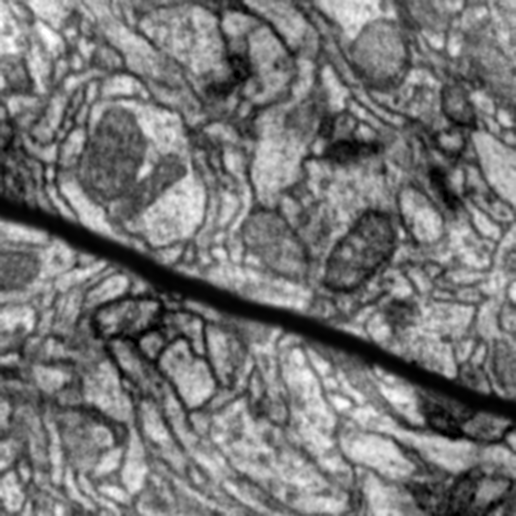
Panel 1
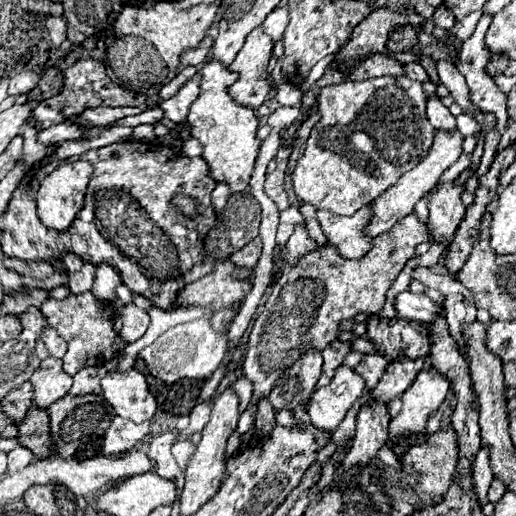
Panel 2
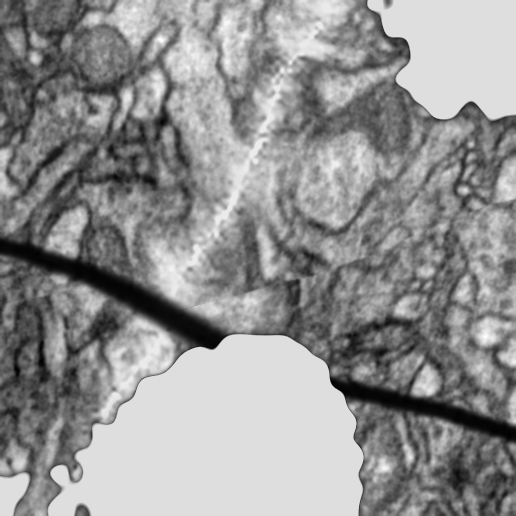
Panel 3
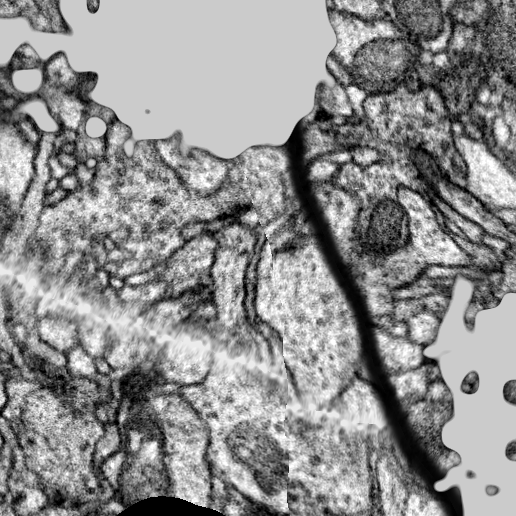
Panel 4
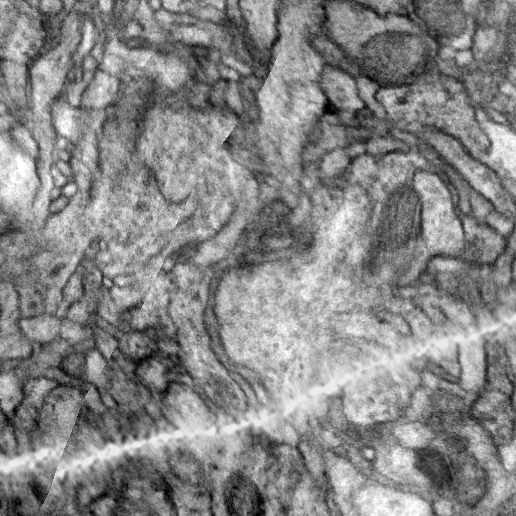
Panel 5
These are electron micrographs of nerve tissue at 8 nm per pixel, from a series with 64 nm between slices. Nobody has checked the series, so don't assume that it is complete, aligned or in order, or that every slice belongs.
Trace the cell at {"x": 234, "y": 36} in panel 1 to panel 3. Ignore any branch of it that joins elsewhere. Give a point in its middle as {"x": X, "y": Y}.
{"x": 258, "y": 1}

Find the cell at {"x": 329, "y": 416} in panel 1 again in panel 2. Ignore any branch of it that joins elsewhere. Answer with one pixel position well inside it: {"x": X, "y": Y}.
{"x": 207, "y": 469}

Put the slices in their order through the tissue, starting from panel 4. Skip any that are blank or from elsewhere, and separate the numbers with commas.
4, 5, 3, 2, 1

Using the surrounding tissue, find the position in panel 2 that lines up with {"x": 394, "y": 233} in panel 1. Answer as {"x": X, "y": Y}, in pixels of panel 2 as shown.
{"x": 97, "y": 214}

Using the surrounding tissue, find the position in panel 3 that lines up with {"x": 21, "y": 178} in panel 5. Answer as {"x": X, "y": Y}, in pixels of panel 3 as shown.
{"x": 515, "y": 175}

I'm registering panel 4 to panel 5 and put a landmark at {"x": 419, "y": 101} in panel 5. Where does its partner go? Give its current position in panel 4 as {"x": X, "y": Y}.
{"x": 401, "y": 111}

